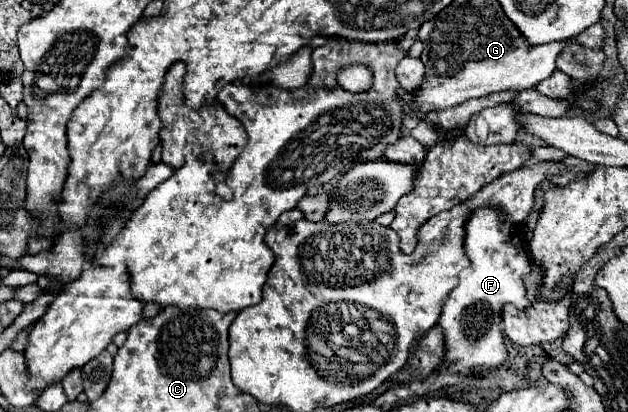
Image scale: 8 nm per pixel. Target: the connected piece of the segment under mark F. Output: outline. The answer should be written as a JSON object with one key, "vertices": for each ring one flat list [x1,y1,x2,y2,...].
{"vertices":[[481,209,479,213,467,221,465,227,465,251,471,259,471,265,459,273,459,285,449,293,439,325,445,331,445,343,447,343,447,359,451,363,449,371,471,371,475,367,499,367,507,359,507,349,503,343,503,323,501,323,501,307,503,303,513,303,519,309,527,309,527,297,525,297,525,283,523,275,531,271,529,257,523,247,523,241,513,233,513,227,503,223,493,209]]}

